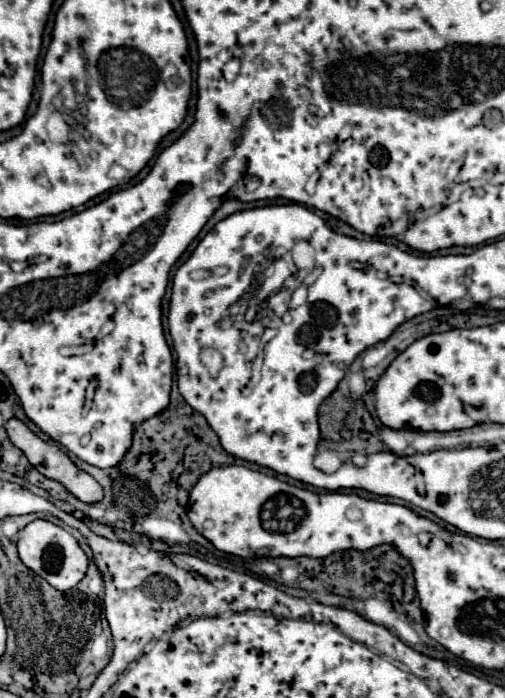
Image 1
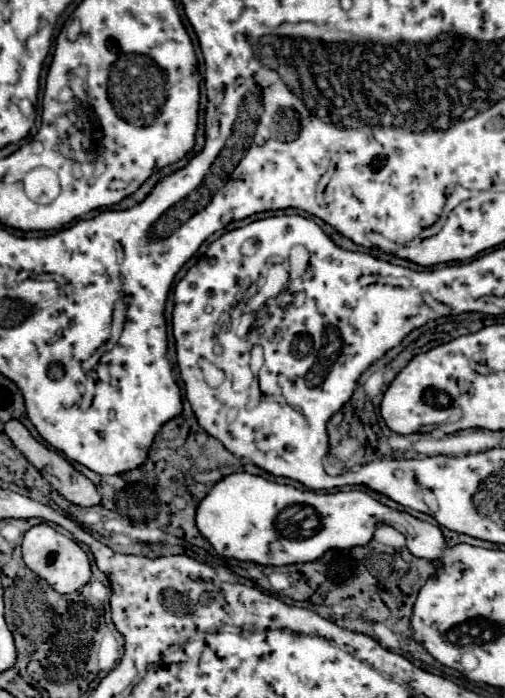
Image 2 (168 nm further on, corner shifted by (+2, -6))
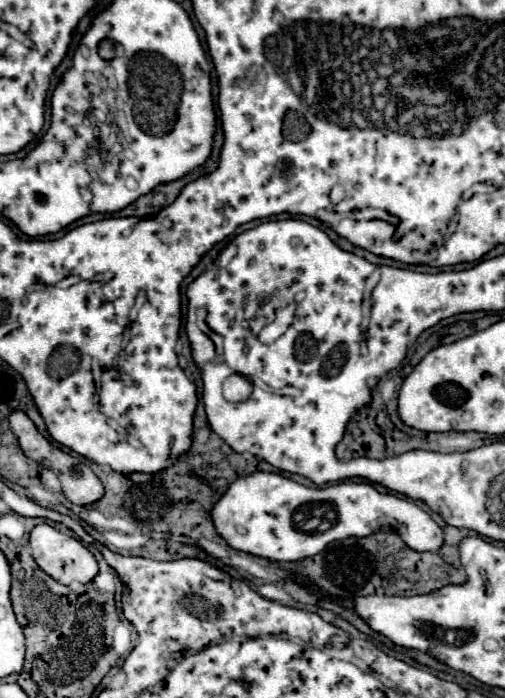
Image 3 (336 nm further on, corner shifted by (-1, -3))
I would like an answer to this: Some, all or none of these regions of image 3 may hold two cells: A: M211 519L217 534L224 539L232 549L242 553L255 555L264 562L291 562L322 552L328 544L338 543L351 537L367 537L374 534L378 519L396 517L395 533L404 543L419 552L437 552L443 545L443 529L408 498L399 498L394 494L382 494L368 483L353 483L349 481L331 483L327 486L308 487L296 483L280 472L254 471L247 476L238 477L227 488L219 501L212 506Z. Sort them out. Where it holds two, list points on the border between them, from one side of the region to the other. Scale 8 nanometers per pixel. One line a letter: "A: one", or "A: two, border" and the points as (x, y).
A: one

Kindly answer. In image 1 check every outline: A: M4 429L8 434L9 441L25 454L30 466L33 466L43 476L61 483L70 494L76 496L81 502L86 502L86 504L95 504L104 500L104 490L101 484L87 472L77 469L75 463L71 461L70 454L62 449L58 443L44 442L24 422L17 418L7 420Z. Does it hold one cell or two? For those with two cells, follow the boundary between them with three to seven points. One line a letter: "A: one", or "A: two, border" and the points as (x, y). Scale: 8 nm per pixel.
A: one

